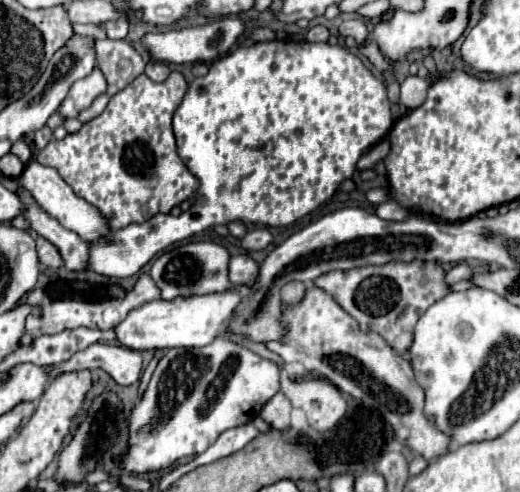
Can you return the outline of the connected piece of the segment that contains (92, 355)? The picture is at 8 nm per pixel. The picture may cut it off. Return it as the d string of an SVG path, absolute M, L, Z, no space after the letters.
M92 344L90 348L74 354L68 362L64 362L60 366L54 366L52 376L58 376L60 372L92 370L92 368L102 368L118 384L130 386L130 384L138 382L138 378L140 378L142 356L140 356L140 352L124 348L124 346Z

